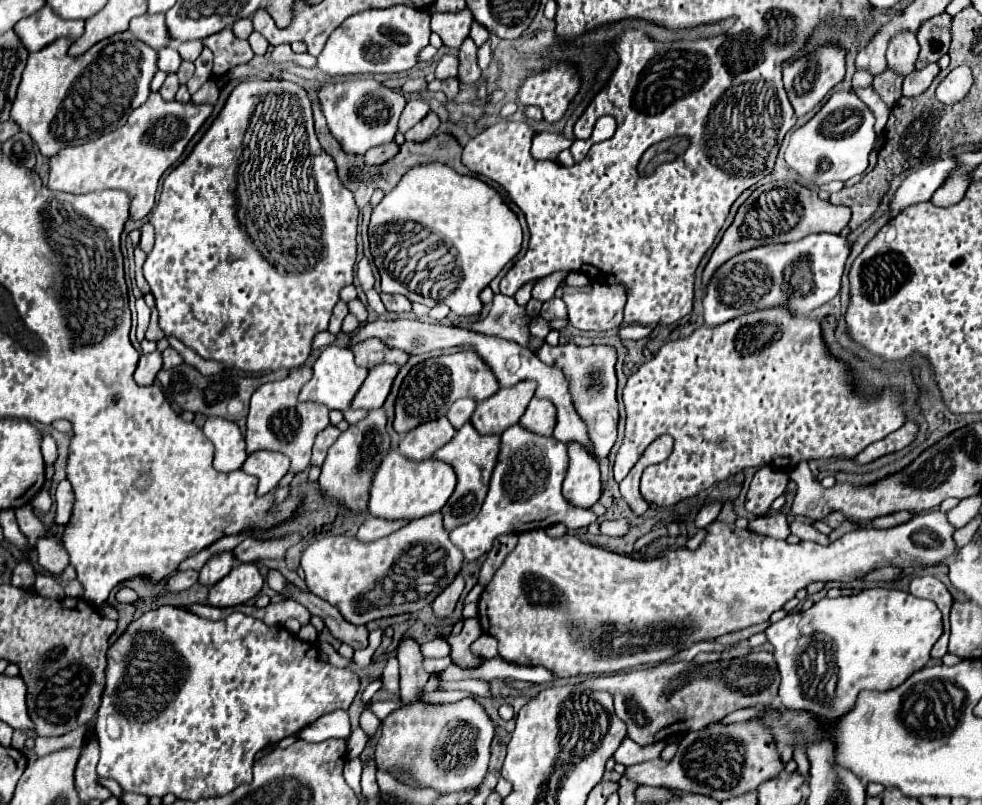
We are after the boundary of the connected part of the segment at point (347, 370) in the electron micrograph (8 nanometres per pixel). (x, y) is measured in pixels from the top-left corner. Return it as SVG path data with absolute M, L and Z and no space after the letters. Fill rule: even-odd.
M328 345L322 351L322 355L318 357L318 361L314 363L314 377L302 387L300 401L318 401L318 403L326 405L328 409L338 409L338 411L344 413L344 419L352 425L368 414L367 411L362 409L352 409L352 399L354 399L356 391L360 389L360 385L364 383L366 375L368 375L368 369L358 367L354 363L354 353L348 347Z

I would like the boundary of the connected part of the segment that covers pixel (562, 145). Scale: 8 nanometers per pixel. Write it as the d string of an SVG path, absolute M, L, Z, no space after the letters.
M538 133L532 141L532 157L534 159L556 159L560 151L570 149L572 141L558 133Z

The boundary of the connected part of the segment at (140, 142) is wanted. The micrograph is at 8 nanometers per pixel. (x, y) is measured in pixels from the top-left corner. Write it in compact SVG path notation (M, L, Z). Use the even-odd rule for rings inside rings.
M150 93L148 101L134 109L128 121L116 131L80 147L66 147L56 157L52 157L48 187L52 191L74 195L102 189L122 189L132 195L130 217L142 219L154 207L160 177L182 157L190 139L212 115L212 109L212 105L196 105L192 101L164 101L160 93Z

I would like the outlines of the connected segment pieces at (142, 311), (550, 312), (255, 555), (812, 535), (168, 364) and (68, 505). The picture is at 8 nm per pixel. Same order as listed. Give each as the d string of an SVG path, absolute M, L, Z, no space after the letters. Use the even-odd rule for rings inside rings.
M143 297L136 300L137 330L136 337L141 342L145 338L145 332L149 325L151 309L146 305Z
M553 298L542 305L541 316L548 322L552 319L566 319L567 309L562 300Z
M292 535L284 541L264 541L260 537L248 537L234 547L232 555L240 563L250 563L256 559L284 559L286 549L298 541L300 541L300 535Z
M792 521L790 529L794 535L798 535L801 541L812 541L822 546L830 544L828 536L822 535L816 527L812 527L810 523L802 523L802 521Z
M168 347L168 349L166 349L162 355L164 355L164 369L174 369L176 365L184 363L182 355L180 355L178 351L174 351L172 347Z
M65 479L59 483L56 488L55 502L56 517L54 522L60 525L66 525L68 519L70 519L70 513L72 513L72 503L74 501L74 493L72 493L72 485Z

